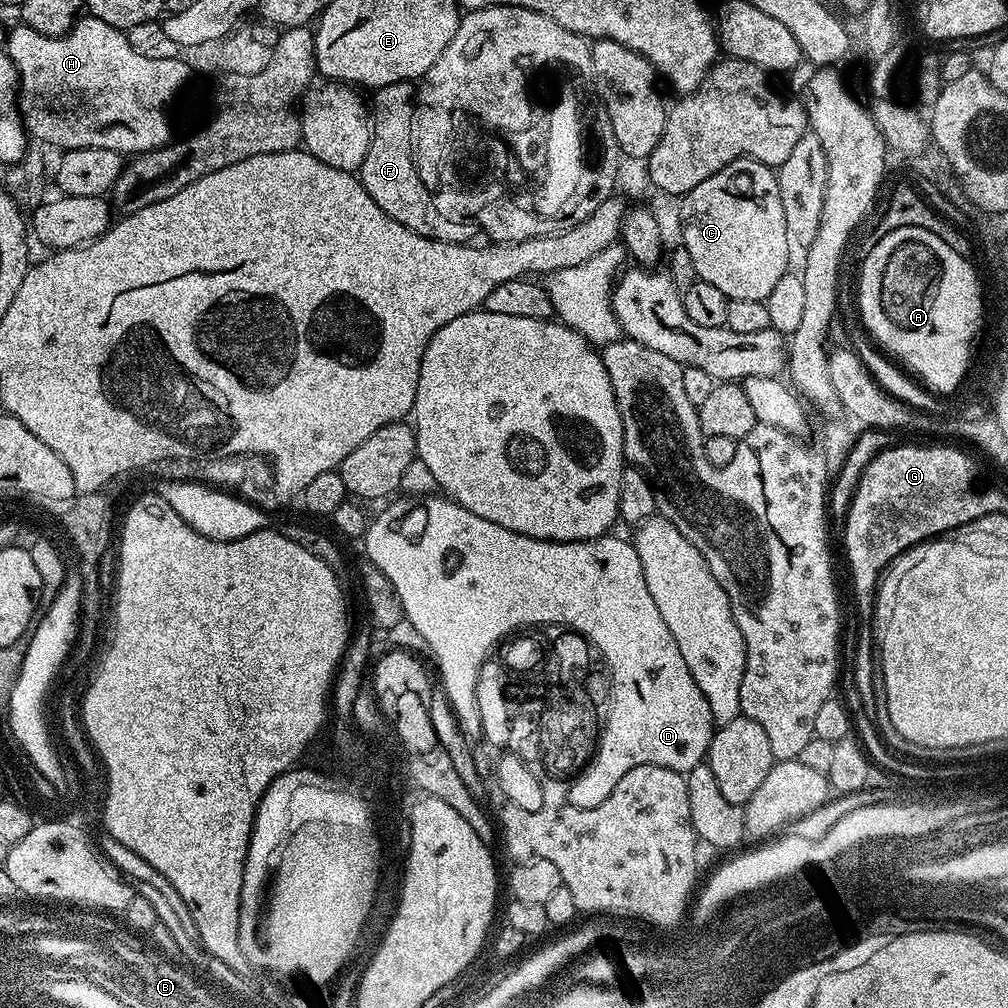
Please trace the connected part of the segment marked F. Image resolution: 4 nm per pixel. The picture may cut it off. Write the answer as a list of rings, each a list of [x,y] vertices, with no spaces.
[[[403,80],[390,82],[371,93],[372,137],[370,150],[366,150],[366,158],[358,170],[358,179],[366,194],[370,194],[370,198],[374,198],[374,202],[378,202],[378,206],[382,206],[382,210],[394,218],[394,222],[402,222],[402,226],[414,230],[414,234],[431,240],[463,244],[473,239],[472,235],[478,232],[477,225],[466,220],[451,220],[442,214],[442,210],[434,206],[432,196],[416,169],[414,136],[412,140],[412,119],[418,113],[416,89],[413,81]]]

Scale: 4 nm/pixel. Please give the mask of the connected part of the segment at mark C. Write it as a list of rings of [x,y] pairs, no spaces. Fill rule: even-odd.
[[[735,160],[718,170],[718,174],[710,174],[706,182],[698,182],[681,204],[684,204],[680,208],[684,215],[682,246],[690,250],[697,277],[710,282],[710,286],[718,286],[729,300],[767,300],[778,278],[790,268],[786,217],[782,214],[776,172],[757,160]]]

